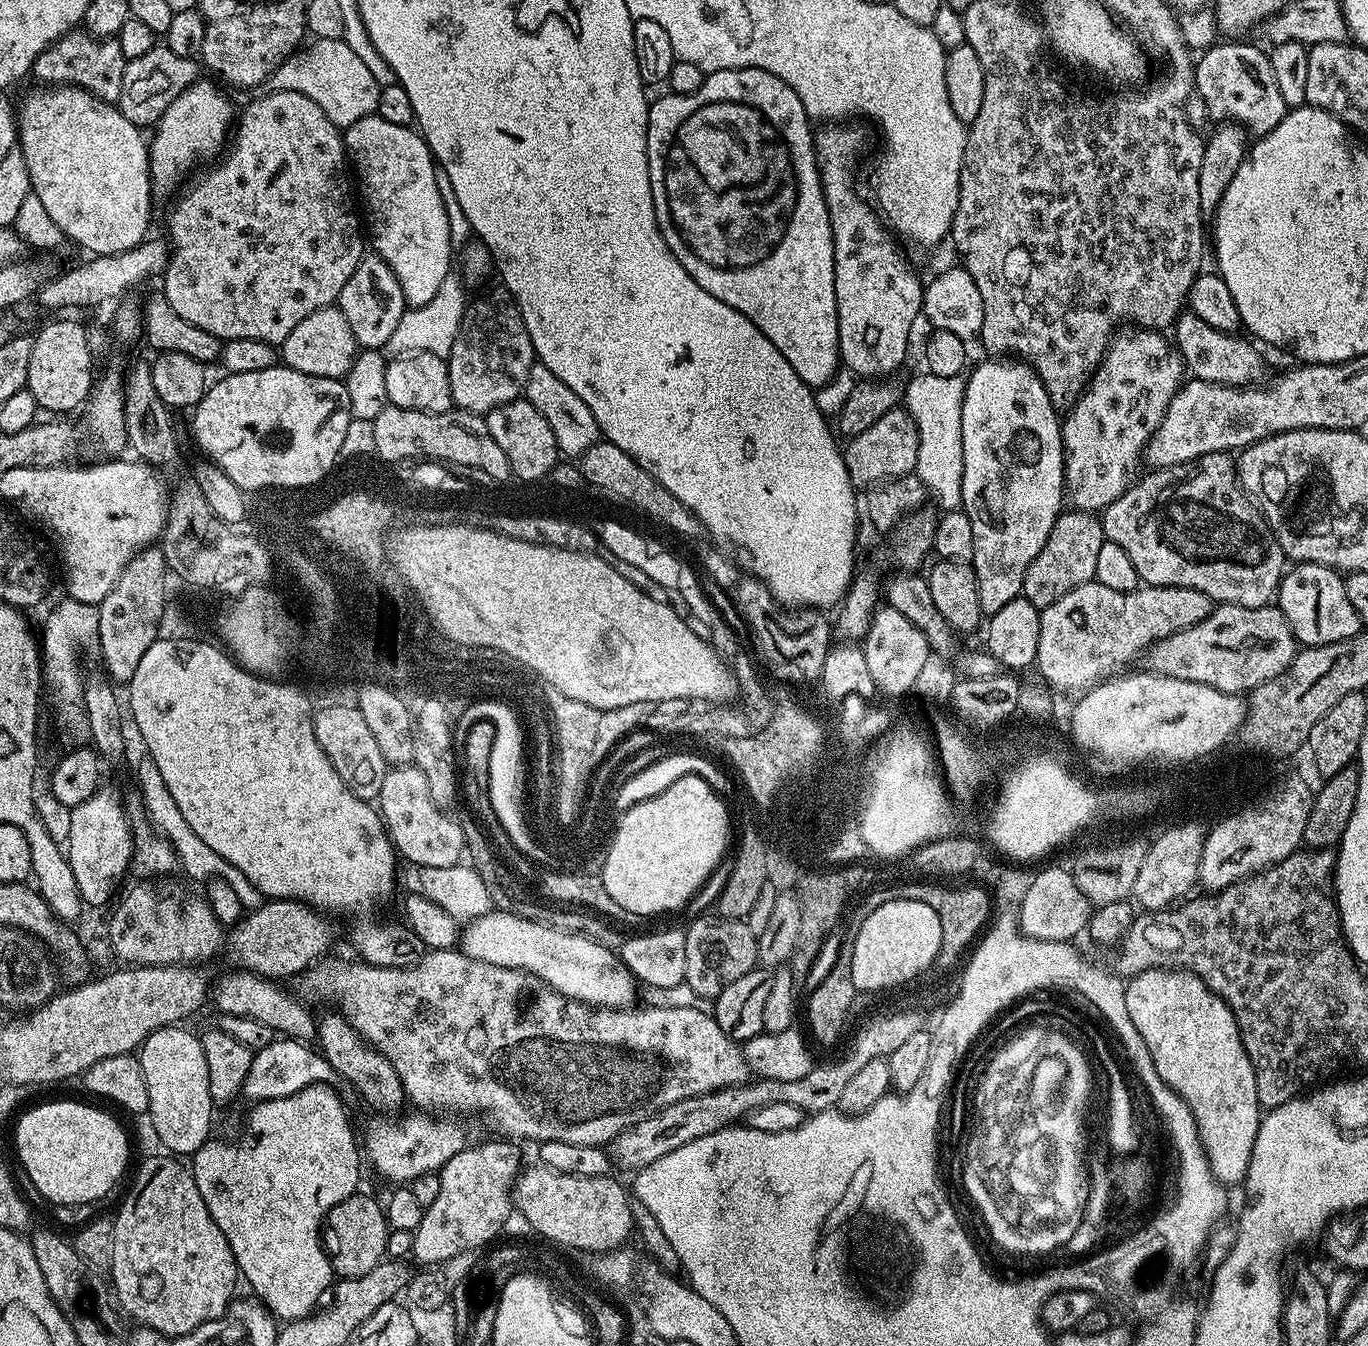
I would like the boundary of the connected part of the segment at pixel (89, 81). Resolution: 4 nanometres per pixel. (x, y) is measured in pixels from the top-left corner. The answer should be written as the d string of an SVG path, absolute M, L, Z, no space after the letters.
M73 30L38 54L31 75L37 76L40 79L37 81L44 86L70 84L73 88L81 88L103 100L116 102L122 94L125 63L122 46L118 46L115 38L97 38L89 32Z

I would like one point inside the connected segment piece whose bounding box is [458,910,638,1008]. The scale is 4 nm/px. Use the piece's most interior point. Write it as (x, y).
(582, 969)

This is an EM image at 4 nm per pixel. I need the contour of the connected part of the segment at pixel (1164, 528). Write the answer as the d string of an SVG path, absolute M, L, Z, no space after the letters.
M1211 452L1199 456L1191 466L1162 468L1147 474L1141 475L1102 513L1104 539L1118 542L1126 550L1141 581L1154 588L1178 586L1202 590L1213 602L1237 604L1241 610L1271 605L1284 579L1286 557L1282 546L1276 544L1268 521L1241 488L1236 460L1227 452Z

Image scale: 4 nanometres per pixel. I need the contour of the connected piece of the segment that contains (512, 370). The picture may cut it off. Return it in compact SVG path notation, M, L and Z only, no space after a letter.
M476 300L465 307L460 333L446 358L452 403L461 412L487 414L506 402L521 399L530 366L537 363L520 311L515 303L504 300Z

